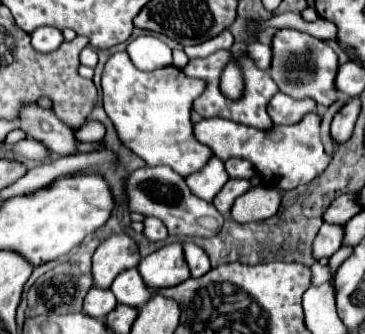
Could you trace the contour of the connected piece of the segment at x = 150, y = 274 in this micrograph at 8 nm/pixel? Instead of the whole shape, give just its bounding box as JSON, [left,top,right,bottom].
[138,243,190,289]

